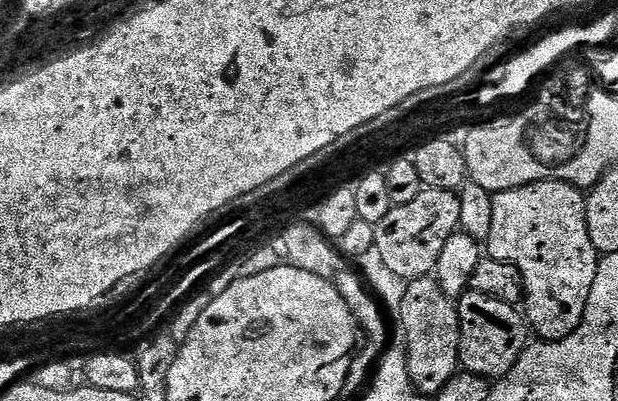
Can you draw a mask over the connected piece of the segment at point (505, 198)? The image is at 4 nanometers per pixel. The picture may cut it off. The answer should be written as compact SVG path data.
M537 182L493 195L492 232L484 239L484 250L489 257L512 264L522 273L524 291L524 317L529 329L534 330L543 342L559 342L584 320L584 308L588 308L588 295L596 280L596 268L600 255L588 236L586 219L586 194L567 182Z

